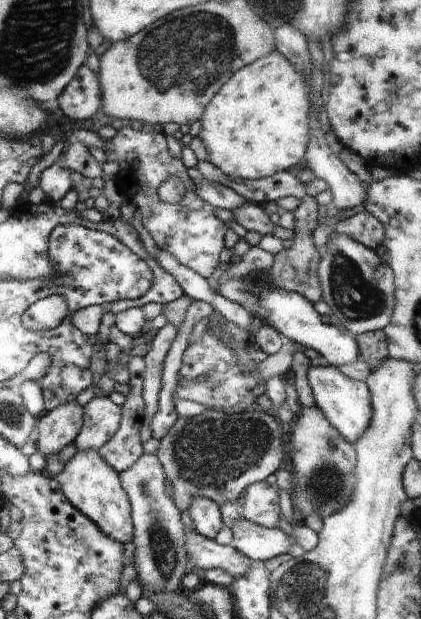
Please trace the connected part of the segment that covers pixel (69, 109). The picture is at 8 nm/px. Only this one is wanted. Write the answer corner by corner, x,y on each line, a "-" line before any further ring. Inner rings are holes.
86,65
80,69
76,81
60,97
60,108
74,120
96,119
103,113
101,95
103,97
100,76

